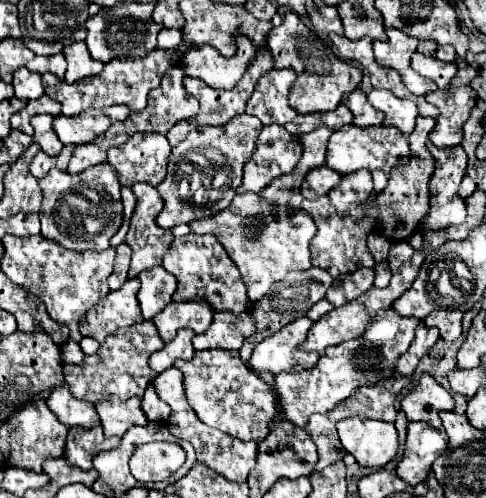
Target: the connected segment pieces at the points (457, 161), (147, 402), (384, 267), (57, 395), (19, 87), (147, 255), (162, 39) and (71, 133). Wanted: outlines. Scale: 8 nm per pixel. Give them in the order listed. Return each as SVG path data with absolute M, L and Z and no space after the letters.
M433 143L427 145L427 149L431 151L431 155L435 157L435 173L429 181L429 189L431 189L431 209L427 215L427 225L425 231L429 229L443 229L447 225L459 225L465 221L465 201L457 195L457 187L465 175L465 167L467 167L467 155L463 151L461 145L457 147L449 147L449 149L439 149Z
M153 385L147 387L141 403L143 403L145 415L147 415L151 421L167 421L171 409L169 409L167 403L163 403L163 401L159 399L159 395L157 395L157 391L155 391Z
M383 261L375 267L375 285L377 287L387 287L391 279L391 269L389 269L389 261Z
M63 383L61 387L51 391L47 405L59 417L59 421L69 427L85 425L87 429L91 429L91 427L99 425L99 415L95 411L95 405L73 397L67 383Z
M25 67L17 69L13 73L13 87L15 87L15 97L19 99L37 99L43 95L43 85L41 85L41 75L33 73Z
M133 185L133 193L137 197L137 207L135 207L135 213L133 213L133 219L131 219L131 227L129 227L129 233L127 233L127 239L125 243L133 249L133 257L131 257L131 267L129 267L129 277L137 277L141 271L145 269L151 269L155 265L161 265L161 259L165 255L165 251L169 249L171 241L173 241L173 235L171 231L167 229L161 229L155 219L157 215L161 213L163 209L163 199L159 195L159 191L153 187L153 185Z
M163 28L157 37L157 47L161 49L172 49L177 47L183 41L182 31L180 29Z
M113 105L105 109L93 109L91 113L79 113L75 117L55 117L55 133L63 145L91 143L95 137L105 133L115 121L129 117L125 105Z

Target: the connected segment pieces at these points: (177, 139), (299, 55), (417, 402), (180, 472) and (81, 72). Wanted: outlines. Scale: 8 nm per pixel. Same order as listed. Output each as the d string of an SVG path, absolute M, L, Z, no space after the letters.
M259 49L257 55L255 55L253 65L249 67L249 71L247 71L247 73L241 77L241 81L239 81L233 89L229 89L229 91L209 89L201 79L185 77L185 79L183 79L183 85L185 85L185 89L187 89L193 97L197 97L197 101L201 103L201 111L199 111L197 117L193 117L193 121L181 121L181 123L177 123L177 125L167 133L167 139L169 139L171 147L179 145L179 143L187 137L187 133L193 131L195 127L201 127L201 125L225 125L225 123L229 123L235 115L245 113L245 105L247 105L247 101L249 101L249 97L251 97L251 93L253 93L253 89L255 89L255 83L257 83L259 77L261 77L263 73L267 73L271 67L273 67L273 57L271 57L269 49Z
M287 13L283 17L283 23L279 27L273 27L269 33L269 47L275 57L275 69L293 69L297 73L297 79L291 87L289 105L297 113L321 113L335 109L343 95L359 87L363 73L361 69L341 61L335 57L335 53L315 35L295 13Z
M427 373L419 377L419 383L409 395L401 399L401 409L409 421L425 421L431 427L441 427L441 411L453 411L453 397Z
M186 440L181 441L181 446L186 452L186 461L185 463L176 471L175 473L175 481L181 479L181 477L185 476L191 468L196 463L196 454L193 446Z
M73 43L73 45L67 45L63 49L63 55L67 57L67 73L65 73L65 81L67 83L75 83L79 79L85 79L85 77L93 77L97 75L101 69L103 69L103 63L95 61L91 55L89 55L89 49L85 43Z

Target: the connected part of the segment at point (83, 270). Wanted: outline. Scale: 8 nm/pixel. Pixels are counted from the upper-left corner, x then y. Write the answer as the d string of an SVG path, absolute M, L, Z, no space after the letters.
M5 235L1 239L3 243L3 273L15 281L19 287L27 289L35 297L39 297L53 319L57 319L63 325L69 325L71 339L81 341L79 333L79 319L93 307L97 301L101 301L109 293L107 277L113 271L113 257L115 249L109 247L107 251L69 251L61 249L61 245L53 245L53 241L45 241L41 235L37 237L13 237Z

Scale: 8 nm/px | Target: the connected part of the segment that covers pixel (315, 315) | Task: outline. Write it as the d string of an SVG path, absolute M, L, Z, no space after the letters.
M321 299L317 305L313 305L311 309L309 309L309 317L313 319L313 321L319 321L321 317L325 317L329 311L333 311L333 305L327 301L327 299Z

